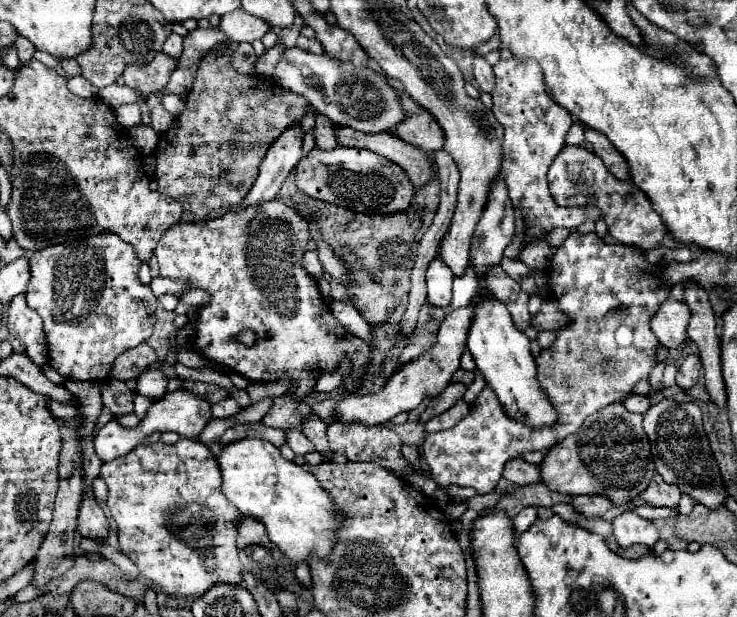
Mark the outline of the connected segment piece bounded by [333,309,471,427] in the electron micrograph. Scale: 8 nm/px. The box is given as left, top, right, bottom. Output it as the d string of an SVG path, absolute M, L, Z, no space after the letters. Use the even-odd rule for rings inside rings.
M457 309L449 313L437 331L437 339L423 355L411 359L403 367L399 367L387 381L387 385L375 395L347 395L335 405L333 419L341 423L361 423L361 425L381 425L403 411L413 411L425 399L437 397L451 381L453 373L459 367L459 359L465 351L467 332L471 325L471 309Z

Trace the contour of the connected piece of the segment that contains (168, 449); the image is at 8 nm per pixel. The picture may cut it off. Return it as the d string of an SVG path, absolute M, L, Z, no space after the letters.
M181 437L175 445L165 445L163 441L137 445L131 453L103 463L99 477L109 489L107 507L117 523L119 547L139 567L147 581L177 597L199 597L217 581L241 581L241 561L235 543L239 511L223 497L217 485L217 461L213 451L197 437Z

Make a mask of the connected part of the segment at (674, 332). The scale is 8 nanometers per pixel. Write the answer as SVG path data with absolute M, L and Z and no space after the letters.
M669 297L667 301L663 301L663 305L659 305L655 317L651 317L651 331L663 347L675 349L685 341L689 317L689 307L683 301Z

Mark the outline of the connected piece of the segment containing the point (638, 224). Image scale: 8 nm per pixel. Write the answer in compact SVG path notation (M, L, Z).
M563 147L553 165L549 167L547 173L549 181L549 191L555 199L557 205L561 207L583 207L583 205L595 205L603 211L605 223L609 229L609 235L631 247L641 247L641 249L653 249L661 245L661 239L667 235L667 229L661 221L661 217L653 211L651 201L647 195L637 189L629 181L621 181L615 175L607 171L603 161L583 149L583 147Z

